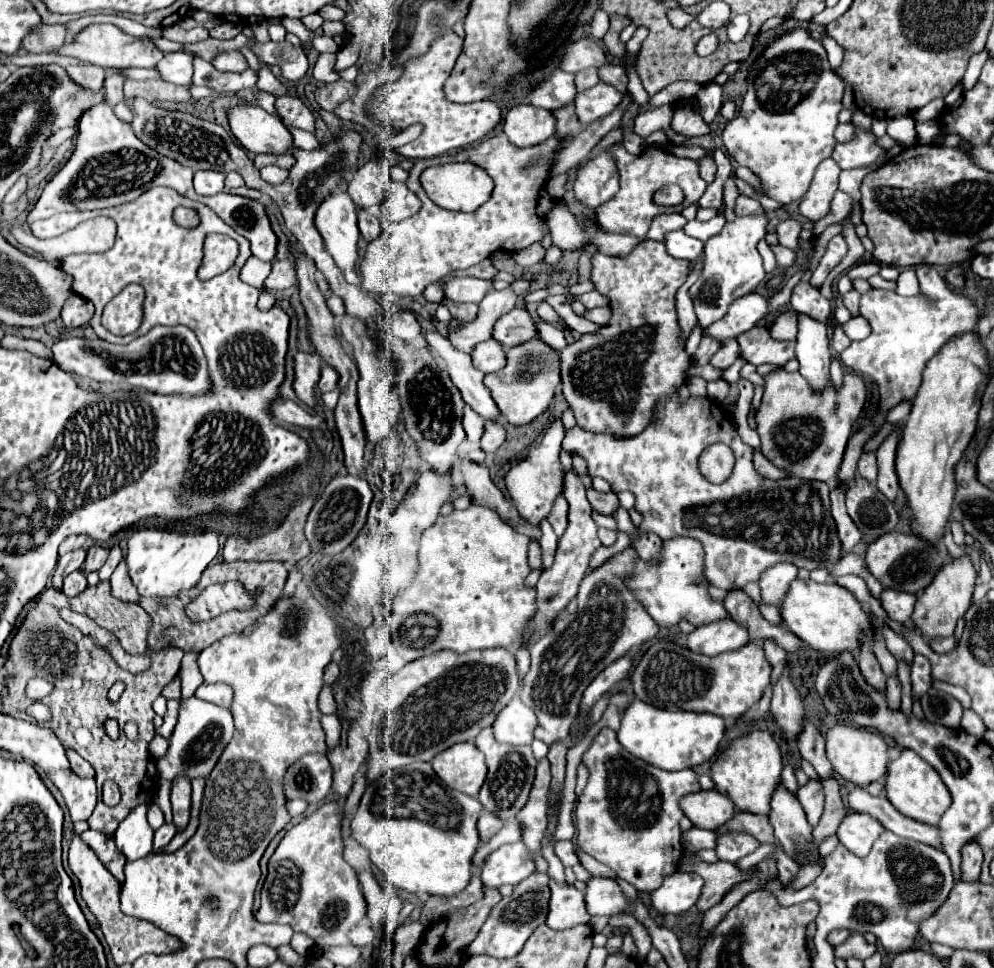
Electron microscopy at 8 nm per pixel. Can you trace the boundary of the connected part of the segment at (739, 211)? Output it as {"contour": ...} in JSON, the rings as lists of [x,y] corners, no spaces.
{"contour":[[[739,196],[737,204],[735,204],[735,214],[737,216],[745,216],[745,214],[753,214],[755,212],[755,200],[747,198],[747,196]]]}

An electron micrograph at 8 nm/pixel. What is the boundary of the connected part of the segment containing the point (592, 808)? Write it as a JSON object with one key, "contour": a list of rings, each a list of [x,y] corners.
{"contour":[[[603,728],[595,736],[591,746],[585,750],[581,762],[589,770],[589,782],[583,790],[583,796],[577,800],[575,808],[577,844],[597,862],[607,864],[621,880],[629,882],[637,892],[649,894],[653,888],[659,888],[659,884],[663,884],[663,876],[675,872],[681,862],[683,846],[679,818],[683,816],[683,810],[679,806],[679,800],[687,794],[701,790],[697,774],[691,768],[667,772],[635,758],[617,742],[617,734],[611,728]]]}

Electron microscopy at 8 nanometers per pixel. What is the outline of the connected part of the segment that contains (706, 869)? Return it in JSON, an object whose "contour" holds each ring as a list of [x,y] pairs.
{"contour":[[[697,862],[697,864],[679,866],[681,872],[684,872],[685,869],[705,878],[705,888],[703,888],[703,894],[697,902],[699,910],[713,908],[715,904],[719,904],[723,900],[725,894],[729,894],[729,890],[739,886],[741,880],[751,880],[753,876],[759,874],[759,872],[755,872],[755,868],[739,870],[733,862],[715,862],[715,864]]]}

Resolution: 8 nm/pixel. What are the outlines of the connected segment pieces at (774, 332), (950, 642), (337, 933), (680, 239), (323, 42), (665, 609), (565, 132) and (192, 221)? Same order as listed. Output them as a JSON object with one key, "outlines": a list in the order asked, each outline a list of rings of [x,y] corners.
{"outlines":[[[[791,310],[783,312],[773,322],[773,326],[769,328],[769,334],[775,340],[795,340],[795,336],[797,336],[797,314],[791,312]]],[[[933,638],[933,640],[929,640],[929,646],[935,652],[949,652],[949,650],[953,650],[955,642],[957,642],[955,638]]],[[[327,802],[299,824],[295,824],[283,836],[275,854],[269,860],[269,874],[261,890],[261,906],[255,912],[259,922],[279,922],[289,924],[295,932],[303,932],[315,940],[319,950],[331,946],[347,946],[351,944],[347,932],[365,918],[367,906],[363,900],[363,892],[359,888],[357,872],[343,860],[343,838],[341,838],[341,818],[337,802]]],[[[683,230],[669,232],[669,234],[665,236],[665,248],[667,248],[667,252],[669,252],[673,258],[689,260],[689,262],[699,260],[701,254],[703,254],[703,242],[691,238],[691,236],[687,236]]],[[[327,36],[315,38],[315,40],[313,40],[313,48],[315,48],[317,52],[337,52],[337,50],[339,50],[337,42],[335,42],[333,38],[327,38]]],[[[675,536],[663,542],[663,554],[657,562],[649,564],[637,560],[635,576],[627,578],[627,586],[639,598],[639,602],[647,608],[659,626],[675,626],[681,618],[689,620],[695,626],[709,624],[715,620],[727,618],[727,610],[721,602],[713,602],[707,588],[697,584],[703,578],[703,546],[695,538]]],[[[569,104],[567,108],[561,108],[559,112],[553,112],[555,120],[557,120],[557,132],[561,136],[575,136],[581,130],[581,124],[575,116],[575,106]]],[[[177,208],[175,210],[175,220],[181,224],[181,226],[197,226],[197,214],[189,208]]]]}

